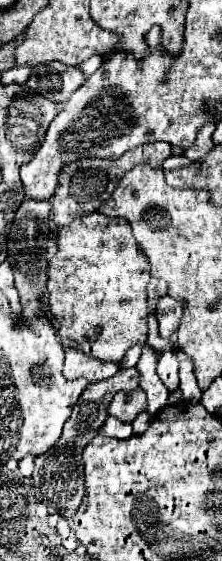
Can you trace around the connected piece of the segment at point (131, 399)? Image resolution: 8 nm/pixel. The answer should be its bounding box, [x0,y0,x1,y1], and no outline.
[108,392,146,422]

